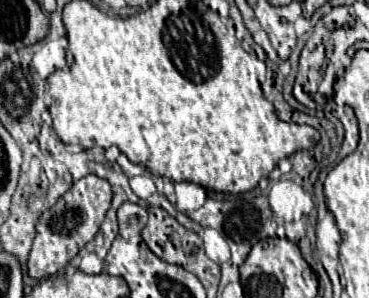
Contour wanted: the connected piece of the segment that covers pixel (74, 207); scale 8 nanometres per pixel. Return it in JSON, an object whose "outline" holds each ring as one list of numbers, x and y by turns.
{"outline":[[89,174,77,180,71,186,71,190,65,196,61,196,59,202,41,216,37,224,37,236,35,236,31,254,29,254,29,264,27,264,29,276,47,278,59,272,61,268,65,268,71,262,71,258,75,258,75,254,97,234,111,206,111,198,113,198,113,192,107,180,95,174]]}

